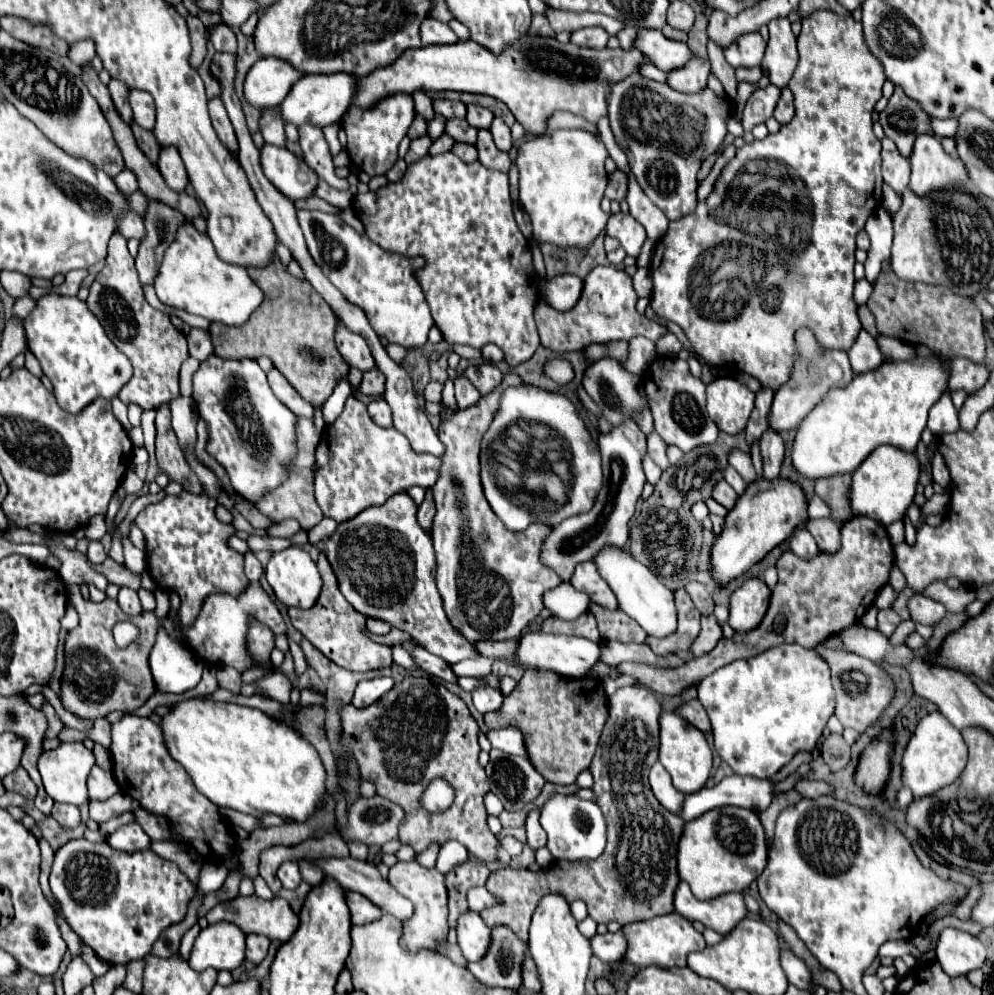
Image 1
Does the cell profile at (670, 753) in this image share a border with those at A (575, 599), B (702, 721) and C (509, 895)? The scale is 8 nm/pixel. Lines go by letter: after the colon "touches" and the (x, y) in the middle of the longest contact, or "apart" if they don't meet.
A: apart
B: touches (688, 722)
C: touches (658, 736)

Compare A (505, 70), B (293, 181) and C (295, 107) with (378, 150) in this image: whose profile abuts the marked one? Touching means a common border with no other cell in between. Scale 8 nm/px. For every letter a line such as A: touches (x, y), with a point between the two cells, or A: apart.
A: touches (380, 98)
B: apart
C: touches (344, 114)

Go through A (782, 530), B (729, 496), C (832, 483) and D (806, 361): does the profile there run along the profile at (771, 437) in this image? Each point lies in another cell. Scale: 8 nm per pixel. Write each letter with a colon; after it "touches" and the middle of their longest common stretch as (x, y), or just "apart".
A: touches (770, 479)
B: apart
C: apart
D: touches (775, 429)

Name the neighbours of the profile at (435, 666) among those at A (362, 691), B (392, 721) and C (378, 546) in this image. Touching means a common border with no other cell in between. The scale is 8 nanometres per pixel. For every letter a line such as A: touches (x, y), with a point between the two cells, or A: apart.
A: apart
B: touches (429, 676)
C: touches (434, 654)

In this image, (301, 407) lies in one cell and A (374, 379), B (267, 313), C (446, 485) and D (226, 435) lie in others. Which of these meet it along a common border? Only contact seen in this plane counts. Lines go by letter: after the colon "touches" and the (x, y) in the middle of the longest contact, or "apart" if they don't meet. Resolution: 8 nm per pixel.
A: apart
B: touches (292, 386)
C: apart
D: touches (277, 397)

